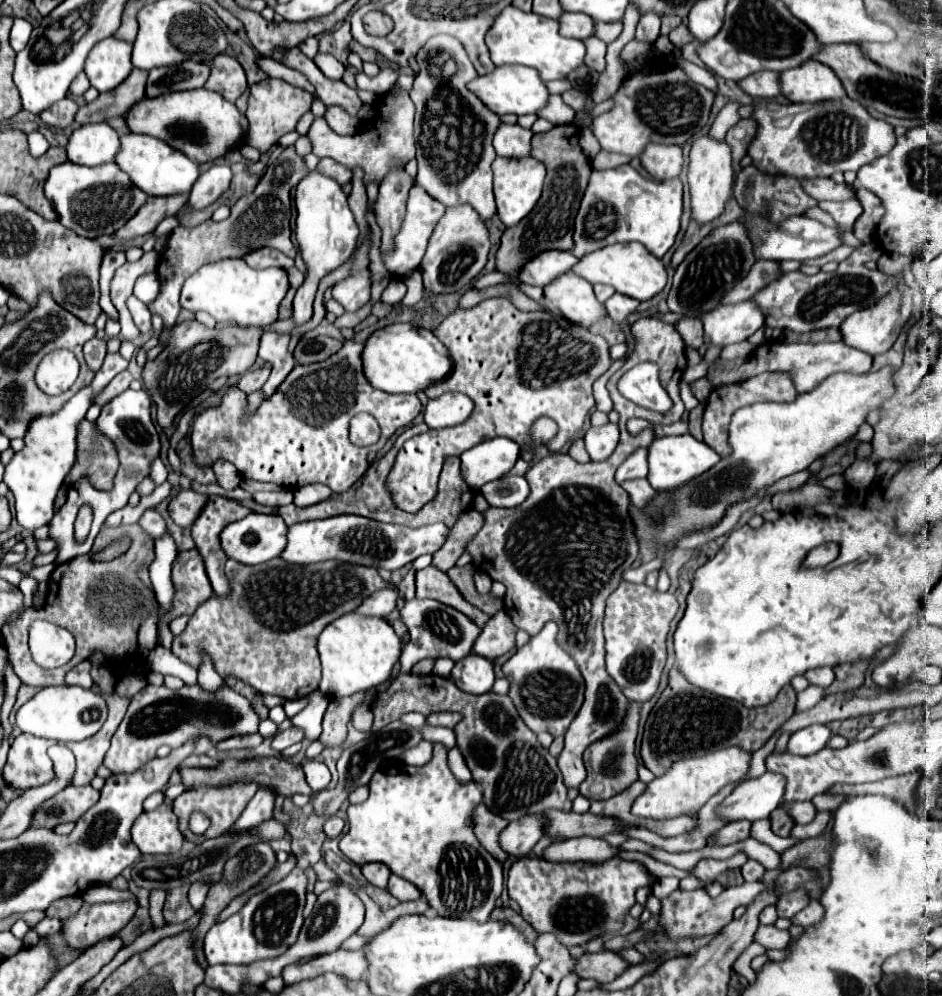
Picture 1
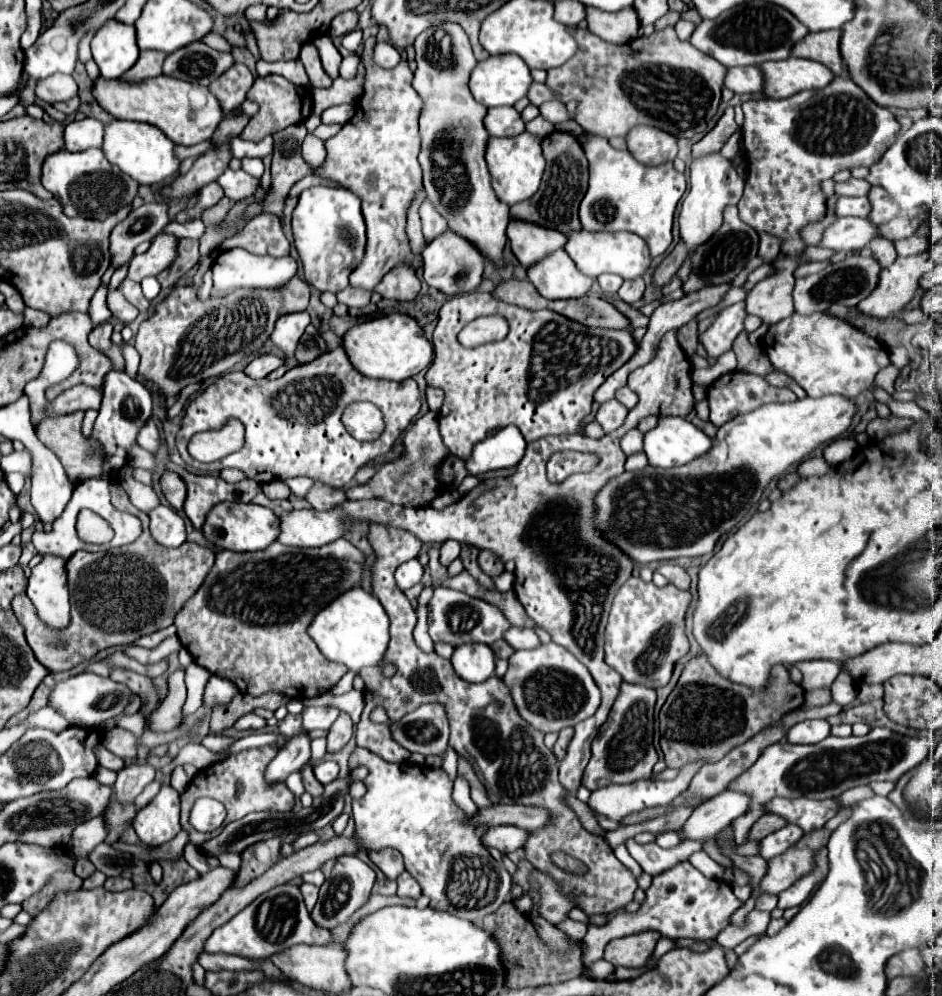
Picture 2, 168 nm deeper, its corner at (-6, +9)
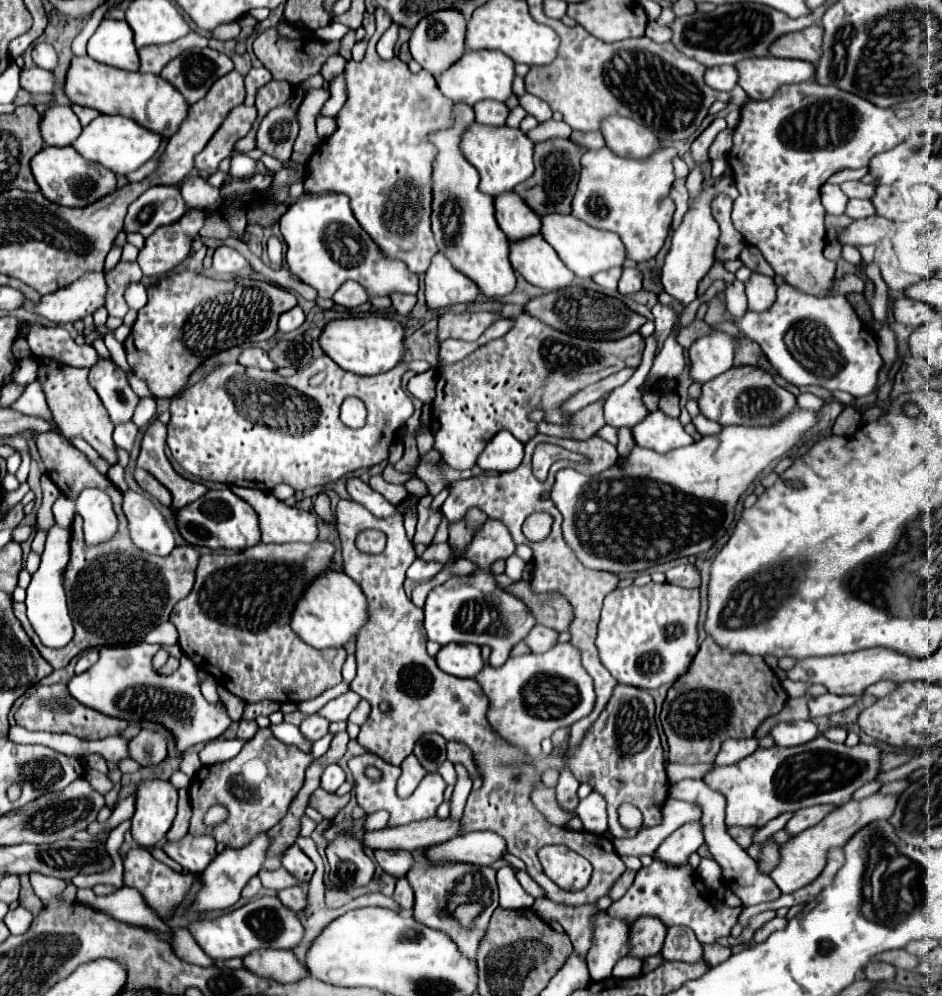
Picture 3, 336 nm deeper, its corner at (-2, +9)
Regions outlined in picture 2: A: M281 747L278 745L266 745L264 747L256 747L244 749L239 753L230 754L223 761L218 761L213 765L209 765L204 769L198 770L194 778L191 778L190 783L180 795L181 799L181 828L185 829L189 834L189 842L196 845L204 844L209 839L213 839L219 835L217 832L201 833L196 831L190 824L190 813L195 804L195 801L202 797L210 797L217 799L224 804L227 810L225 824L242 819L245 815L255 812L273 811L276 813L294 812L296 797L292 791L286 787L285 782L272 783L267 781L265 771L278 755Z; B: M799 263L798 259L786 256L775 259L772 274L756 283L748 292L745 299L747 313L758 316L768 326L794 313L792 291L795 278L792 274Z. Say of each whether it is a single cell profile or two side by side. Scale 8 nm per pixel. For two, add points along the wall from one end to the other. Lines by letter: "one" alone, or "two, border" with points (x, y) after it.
A: one
B: one

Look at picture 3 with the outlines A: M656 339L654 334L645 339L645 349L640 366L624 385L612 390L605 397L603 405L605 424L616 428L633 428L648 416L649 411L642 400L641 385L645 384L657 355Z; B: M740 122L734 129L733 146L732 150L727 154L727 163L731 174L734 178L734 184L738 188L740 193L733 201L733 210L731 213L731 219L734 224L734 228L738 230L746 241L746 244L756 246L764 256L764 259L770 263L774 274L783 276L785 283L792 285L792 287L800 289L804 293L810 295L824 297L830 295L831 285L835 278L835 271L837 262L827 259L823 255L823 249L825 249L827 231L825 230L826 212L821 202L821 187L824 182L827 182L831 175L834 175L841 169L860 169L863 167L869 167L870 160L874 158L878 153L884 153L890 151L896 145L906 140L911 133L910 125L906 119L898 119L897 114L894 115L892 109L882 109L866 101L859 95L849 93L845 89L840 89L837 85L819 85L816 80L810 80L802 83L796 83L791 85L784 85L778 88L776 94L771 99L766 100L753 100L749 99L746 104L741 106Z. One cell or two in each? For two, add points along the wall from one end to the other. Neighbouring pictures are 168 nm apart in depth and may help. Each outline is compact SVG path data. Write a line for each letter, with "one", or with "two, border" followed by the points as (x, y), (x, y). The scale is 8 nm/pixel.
A: one
B: one

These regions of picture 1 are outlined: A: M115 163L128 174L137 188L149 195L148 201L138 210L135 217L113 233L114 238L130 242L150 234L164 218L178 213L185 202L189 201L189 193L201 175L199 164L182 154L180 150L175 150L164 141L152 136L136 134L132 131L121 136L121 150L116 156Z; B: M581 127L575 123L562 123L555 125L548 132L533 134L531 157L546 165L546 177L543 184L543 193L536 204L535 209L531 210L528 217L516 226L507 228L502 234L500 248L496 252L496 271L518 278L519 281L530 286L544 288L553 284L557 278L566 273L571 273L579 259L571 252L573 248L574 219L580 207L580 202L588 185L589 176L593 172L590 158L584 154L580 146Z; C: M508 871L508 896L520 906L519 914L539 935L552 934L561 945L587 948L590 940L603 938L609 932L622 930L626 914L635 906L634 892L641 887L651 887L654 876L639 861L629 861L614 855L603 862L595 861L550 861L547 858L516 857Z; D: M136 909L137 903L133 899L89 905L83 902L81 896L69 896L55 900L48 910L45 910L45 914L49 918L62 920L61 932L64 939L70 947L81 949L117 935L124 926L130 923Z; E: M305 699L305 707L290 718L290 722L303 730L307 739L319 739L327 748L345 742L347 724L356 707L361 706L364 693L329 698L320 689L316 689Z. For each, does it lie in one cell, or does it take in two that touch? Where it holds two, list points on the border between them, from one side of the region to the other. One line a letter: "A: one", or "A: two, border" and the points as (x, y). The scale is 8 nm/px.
A: two, border (188, 194), (168, 196), (149, 196)
B: two, border (570, 251), (549, 249), (542, 252), (532, 258), (522, 268), (518, 277)
C: one
D: two, border (85, 903), (72, 916), (62, 920)
E: two, border (330, 698), (322, 716), (319, 738)

